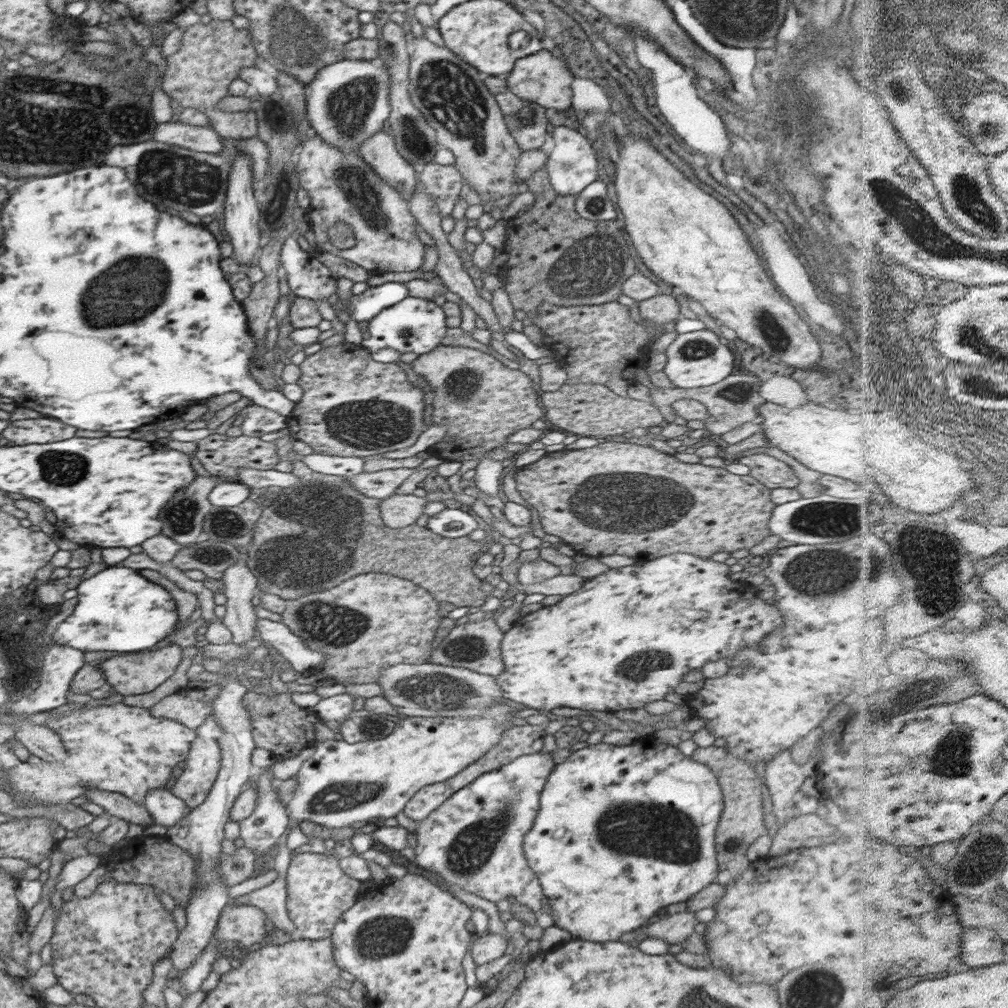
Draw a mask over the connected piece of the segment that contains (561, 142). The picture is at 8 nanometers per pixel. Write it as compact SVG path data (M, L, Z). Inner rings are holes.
M558 126L550 131L553 147L547 149L548 158L545 166L553 190L561 196L579 194L598 179L597 153L592 148L590 139L581 131L566 126Z

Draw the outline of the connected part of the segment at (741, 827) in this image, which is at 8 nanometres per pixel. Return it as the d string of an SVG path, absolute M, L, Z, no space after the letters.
M697 747L691 754L692 760L705 764L717 776L722 791L725 807L721 820L717 826L718 846L730 844L742 848L746 852L750 844L768 832L764 823L764 809L762 808L762 780L754 771L754 765L736 755L730 754L724 747Z

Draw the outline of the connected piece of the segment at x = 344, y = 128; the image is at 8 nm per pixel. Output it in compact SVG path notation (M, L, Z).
M347 60L330 64L306 84L307 121L314 134L342 152L359 152L360 143L385 126L390 107L390 73L380 60Z

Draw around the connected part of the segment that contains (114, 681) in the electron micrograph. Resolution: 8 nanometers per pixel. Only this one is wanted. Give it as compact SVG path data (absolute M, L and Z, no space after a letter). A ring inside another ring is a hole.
M167 644L165 648L152 650L152 652L146 650L146 652L139 651L112 656L112 658L102 660L98 668L103 670L108 686L114 688L118 693L122 695L146 694L168 680L176 672L182 660L182 648L176 644Z

